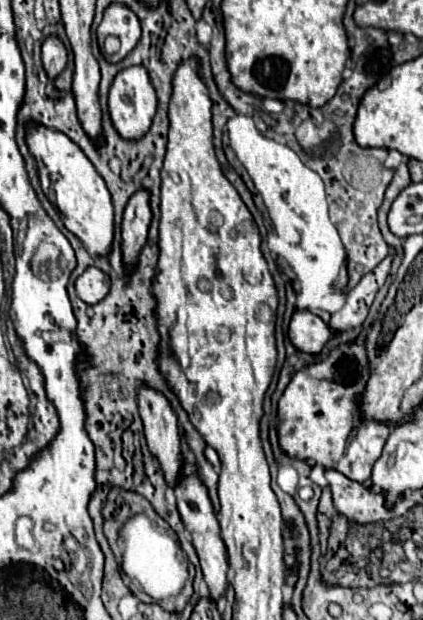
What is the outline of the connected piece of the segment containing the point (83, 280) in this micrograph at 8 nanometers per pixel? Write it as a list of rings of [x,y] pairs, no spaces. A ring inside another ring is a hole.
[[[91,265],[77,277],[75,289],[79,299],[83,299],[89,305],[95,305],[109,293],[109,277],[101,269]]]

